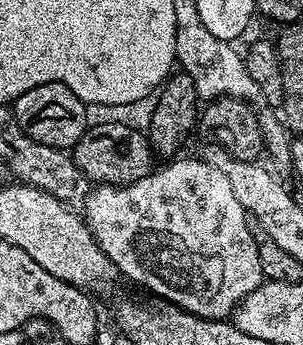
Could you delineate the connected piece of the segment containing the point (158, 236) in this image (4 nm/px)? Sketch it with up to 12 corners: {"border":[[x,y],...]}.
{"border":[[180,156],[82,214],[130,281],[224,320],[266,280],[230,180]]}

